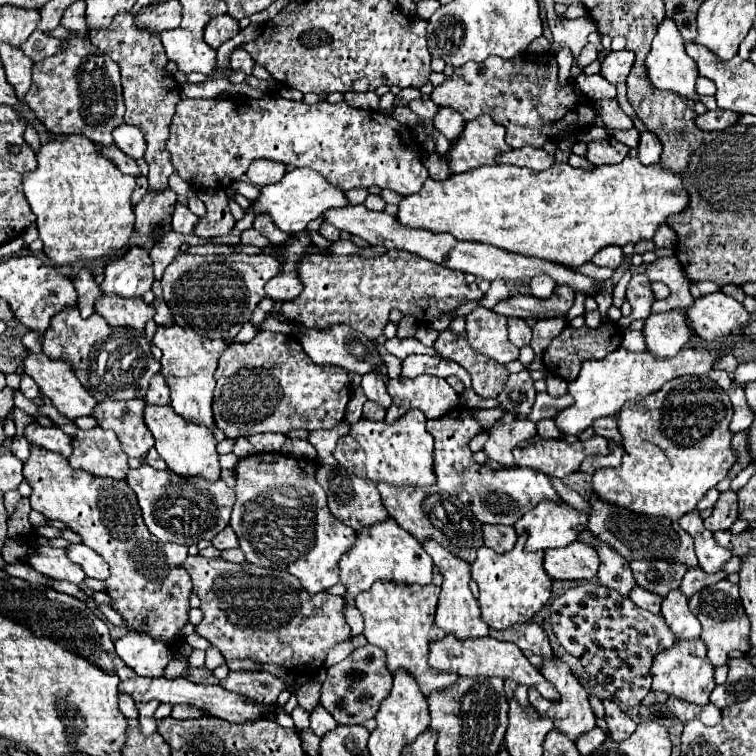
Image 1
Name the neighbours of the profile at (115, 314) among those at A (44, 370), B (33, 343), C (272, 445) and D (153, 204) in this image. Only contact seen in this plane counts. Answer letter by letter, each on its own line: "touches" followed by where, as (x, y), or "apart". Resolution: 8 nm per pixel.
A: apart
B: apart
C: apart
D: apart

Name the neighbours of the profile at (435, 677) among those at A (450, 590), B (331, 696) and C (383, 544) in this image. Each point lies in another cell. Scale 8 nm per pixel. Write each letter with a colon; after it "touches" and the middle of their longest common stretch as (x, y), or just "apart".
A: touches (438, 597)
B: touches (384, 653)
C: touches (391, 580)

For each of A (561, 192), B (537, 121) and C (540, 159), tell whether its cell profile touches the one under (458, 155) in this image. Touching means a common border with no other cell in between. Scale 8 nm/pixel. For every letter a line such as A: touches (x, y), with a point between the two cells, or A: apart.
A: touches (472, 168)
B: touches (496, 123)
C: touches (499, 153)

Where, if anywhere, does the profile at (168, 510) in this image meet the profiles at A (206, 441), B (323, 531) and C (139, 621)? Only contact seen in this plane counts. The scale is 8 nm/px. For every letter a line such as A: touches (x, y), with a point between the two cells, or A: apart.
A: touches (192, 476)
B: touches (233, 505)
C: touches (144, 522)

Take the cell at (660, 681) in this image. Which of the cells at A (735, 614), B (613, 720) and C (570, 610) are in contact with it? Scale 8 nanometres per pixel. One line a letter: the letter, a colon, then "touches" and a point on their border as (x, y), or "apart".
A: touches (706, 652)
B: apart
C: touches (653, 659)

